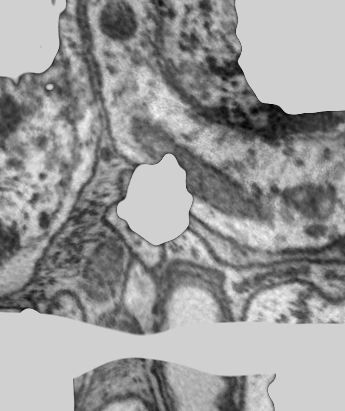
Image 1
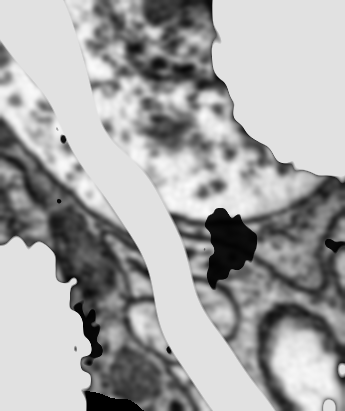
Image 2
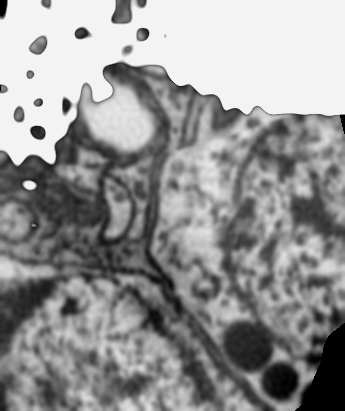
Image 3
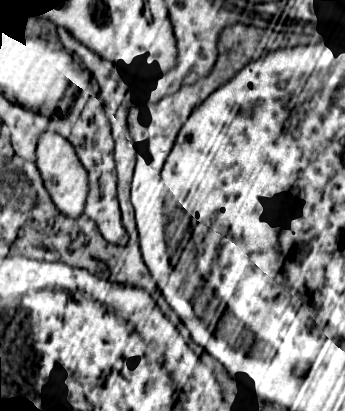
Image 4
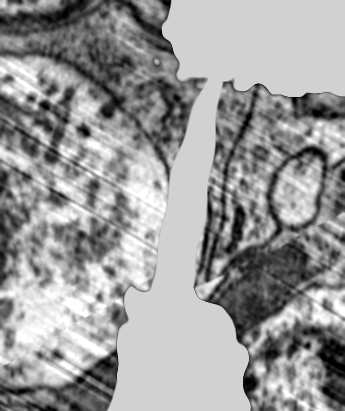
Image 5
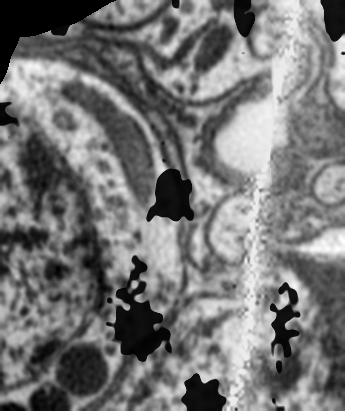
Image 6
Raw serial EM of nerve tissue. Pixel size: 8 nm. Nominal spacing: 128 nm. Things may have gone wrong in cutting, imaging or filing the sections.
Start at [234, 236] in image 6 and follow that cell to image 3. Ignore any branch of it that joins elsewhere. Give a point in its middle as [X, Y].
[120, 208]

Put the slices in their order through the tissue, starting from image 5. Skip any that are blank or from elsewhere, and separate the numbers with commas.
5, 2, 4, 1, 6, 3

